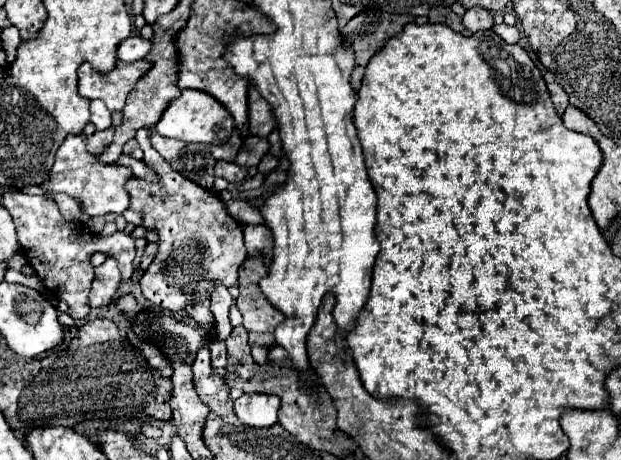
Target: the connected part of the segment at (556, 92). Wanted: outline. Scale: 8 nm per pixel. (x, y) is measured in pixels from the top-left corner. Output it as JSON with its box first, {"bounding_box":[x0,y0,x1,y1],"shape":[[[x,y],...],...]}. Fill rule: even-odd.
{"bounding_box":[544,71,568,117],"shape":[[[546,71],[544,81],[546,81],[546,85],[548,85],[548,91],[550,91],[552,103],[554,103],[554,107],[556,107],[556,113],[562,117],[562,115],[564,115],[564,109],[568,107],[568,95],[566,95],[566,91],[554,81],[554,75],[552,75],[550,71]]]}

